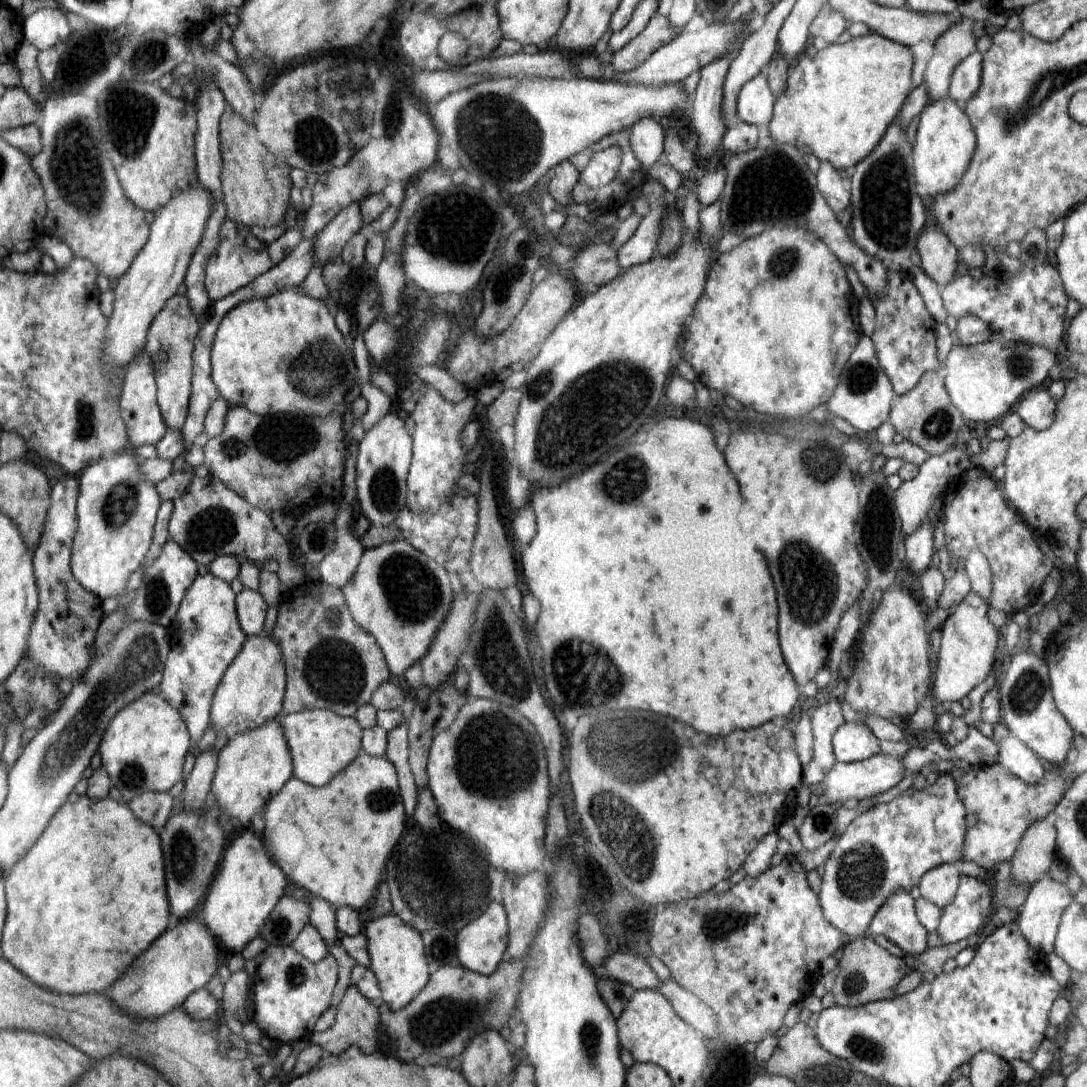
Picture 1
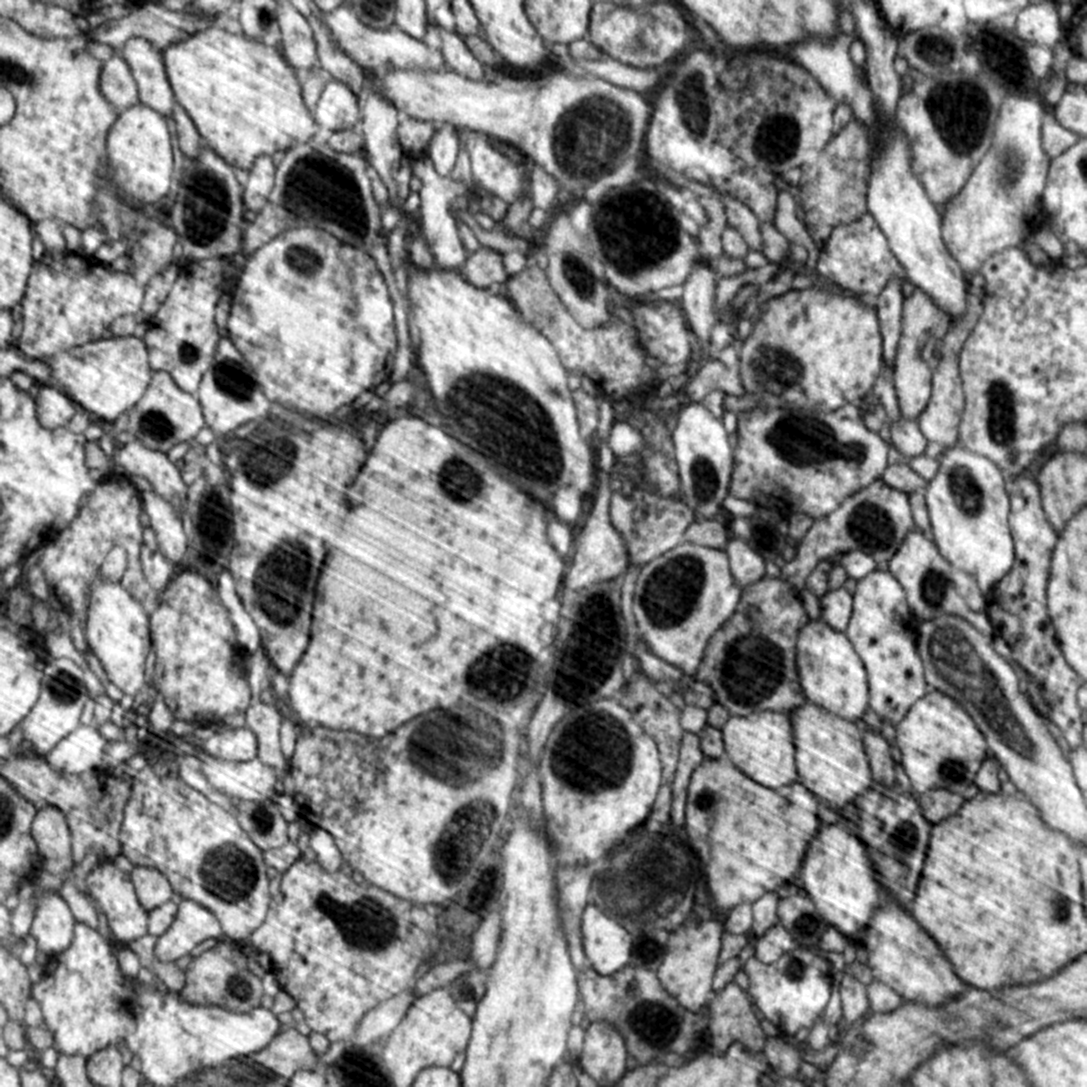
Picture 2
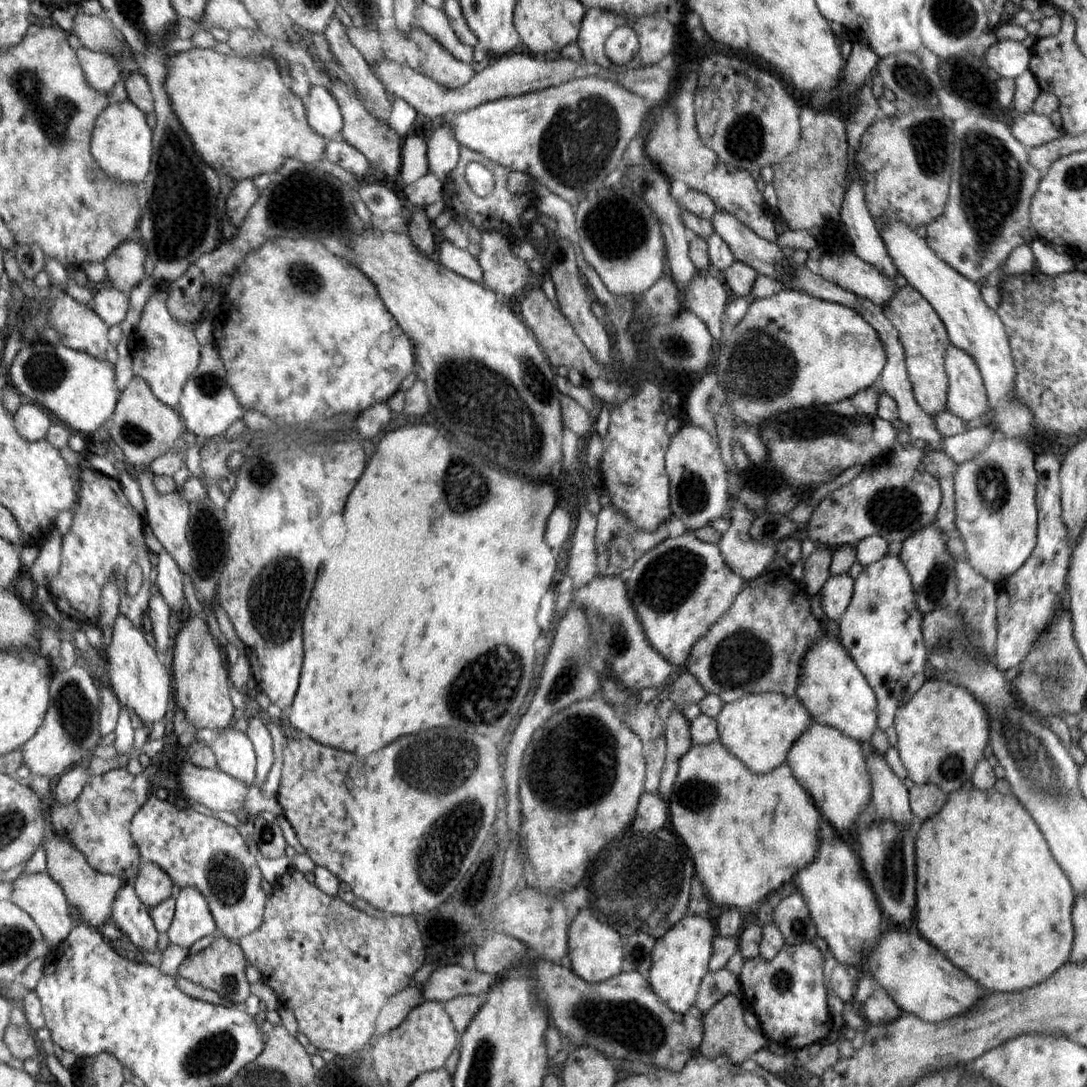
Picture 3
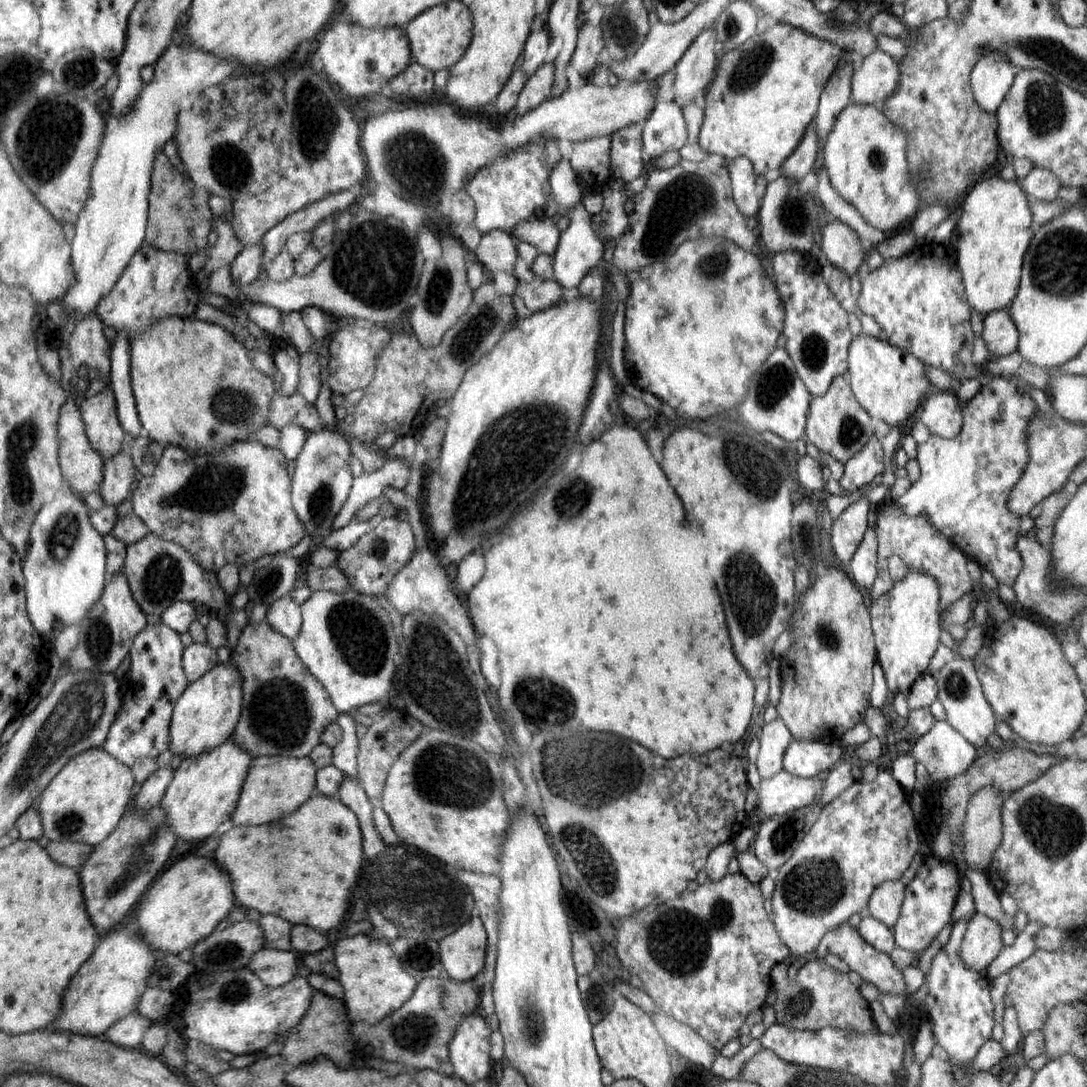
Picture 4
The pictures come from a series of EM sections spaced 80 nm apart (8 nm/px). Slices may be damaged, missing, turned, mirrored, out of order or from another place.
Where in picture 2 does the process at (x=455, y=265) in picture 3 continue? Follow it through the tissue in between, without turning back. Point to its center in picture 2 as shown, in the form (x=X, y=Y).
(x=437, y=193)

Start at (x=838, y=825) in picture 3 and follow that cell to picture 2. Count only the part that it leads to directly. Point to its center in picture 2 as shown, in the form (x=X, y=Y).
(x=832, y=763)

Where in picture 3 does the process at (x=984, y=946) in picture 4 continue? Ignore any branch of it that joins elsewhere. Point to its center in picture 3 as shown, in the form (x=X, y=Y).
(x=37, y=894)

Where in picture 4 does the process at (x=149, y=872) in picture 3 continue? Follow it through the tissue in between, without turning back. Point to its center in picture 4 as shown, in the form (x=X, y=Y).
(x=886, y=904)

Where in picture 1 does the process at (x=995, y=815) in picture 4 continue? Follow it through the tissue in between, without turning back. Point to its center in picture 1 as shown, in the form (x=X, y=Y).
(x=1036, y=853)

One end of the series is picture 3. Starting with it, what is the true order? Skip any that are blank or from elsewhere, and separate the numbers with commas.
3, 1, 2, 4

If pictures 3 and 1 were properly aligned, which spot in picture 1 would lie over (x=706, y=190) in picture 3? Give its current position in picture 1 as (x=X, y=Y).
(x=365, y=194)

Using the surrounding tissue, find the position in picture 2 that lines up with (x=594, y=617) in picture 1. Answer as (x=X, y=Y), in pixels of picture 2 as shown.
(x=492, y=617)

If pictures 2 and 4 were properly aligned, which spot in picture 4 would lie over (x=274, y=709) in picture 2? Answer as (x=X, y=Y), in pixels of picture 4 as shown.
(x=769, y=724)

